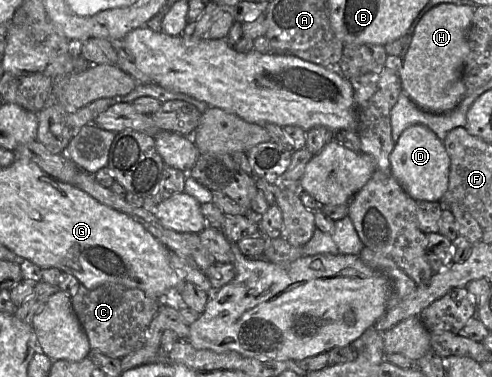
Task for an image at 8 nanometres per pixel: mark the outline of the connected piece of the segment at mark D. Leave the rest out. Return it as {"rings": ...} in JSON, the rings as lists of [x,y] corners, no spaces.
{"rings":[[[416,124],[405,129],[390,155],[391,173],[415,201],[440,202],[448,189],[450,159],[443,141],[428,127]]]}

